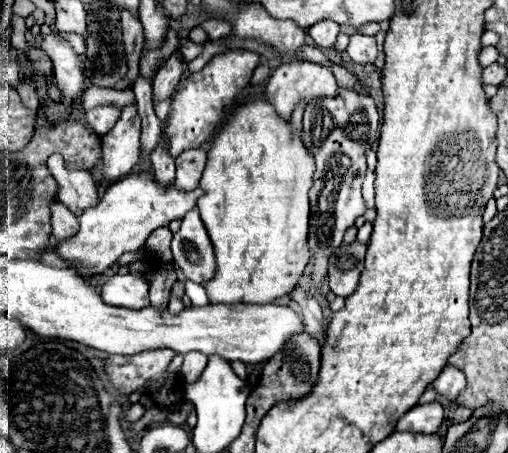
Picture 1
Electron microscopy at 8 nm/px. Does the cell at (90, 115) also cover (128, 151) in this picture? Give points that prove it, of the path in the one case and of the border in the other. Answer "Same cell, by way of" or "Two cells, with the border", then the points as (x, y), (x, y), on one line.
Two cells, with the border (100, 137), (103, 137), (113, 129), (117, 120), (119, 120), (122, 109)

